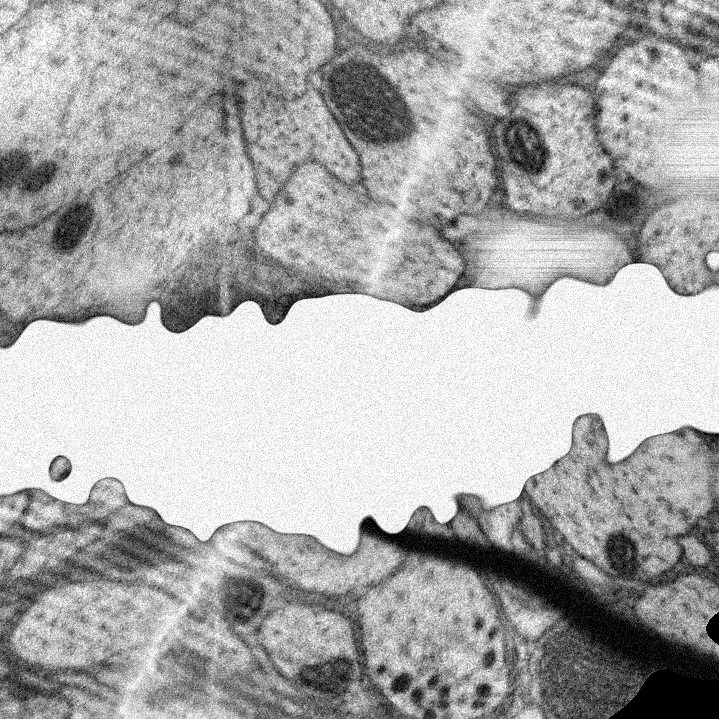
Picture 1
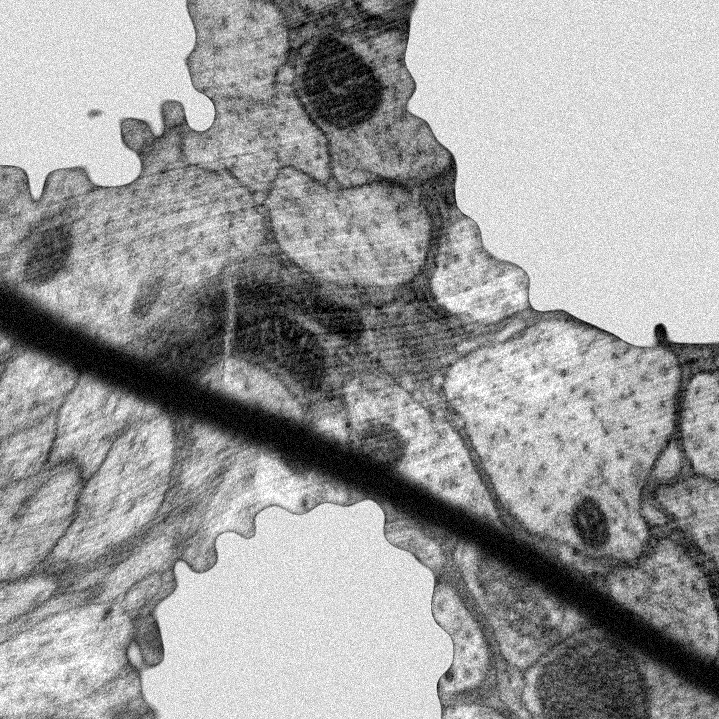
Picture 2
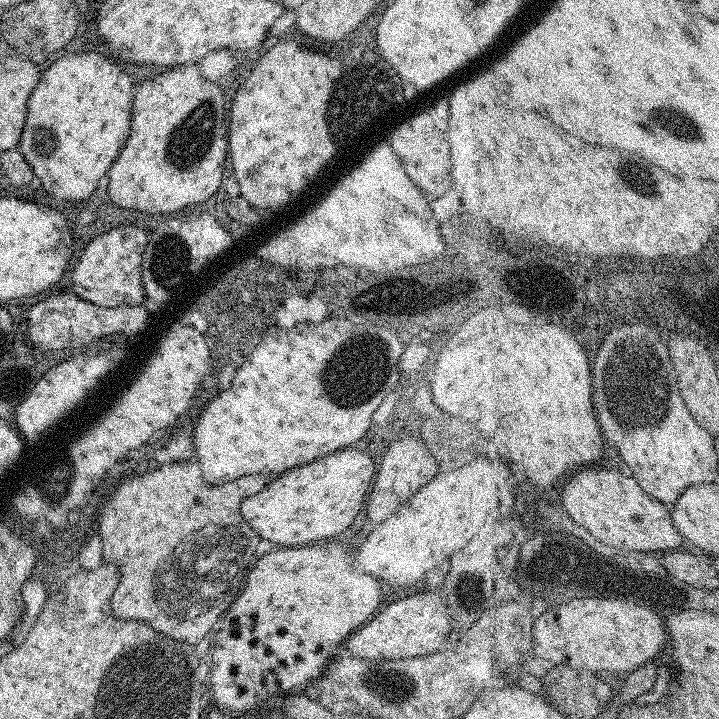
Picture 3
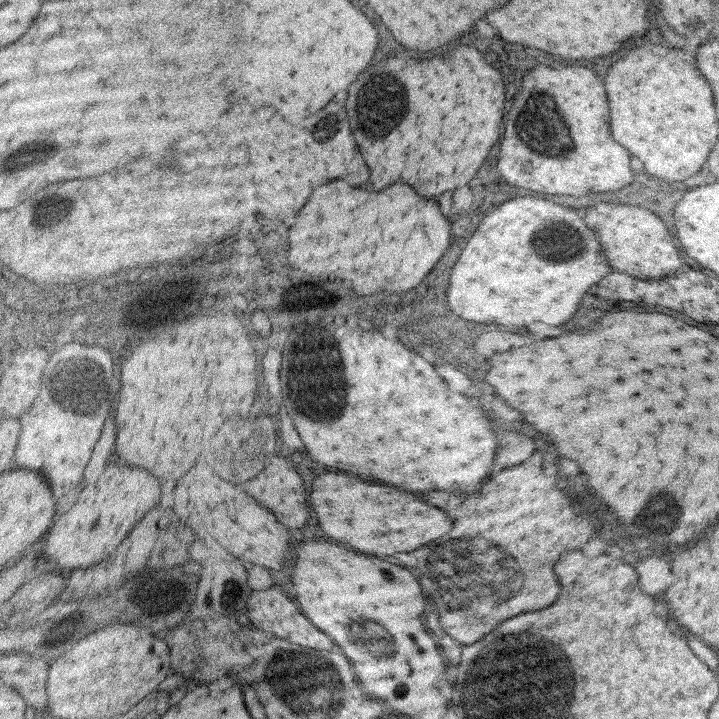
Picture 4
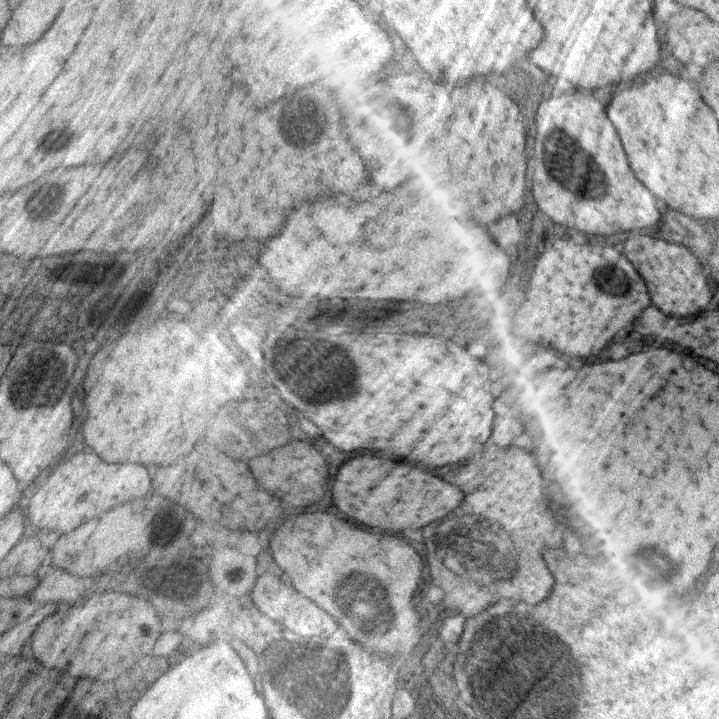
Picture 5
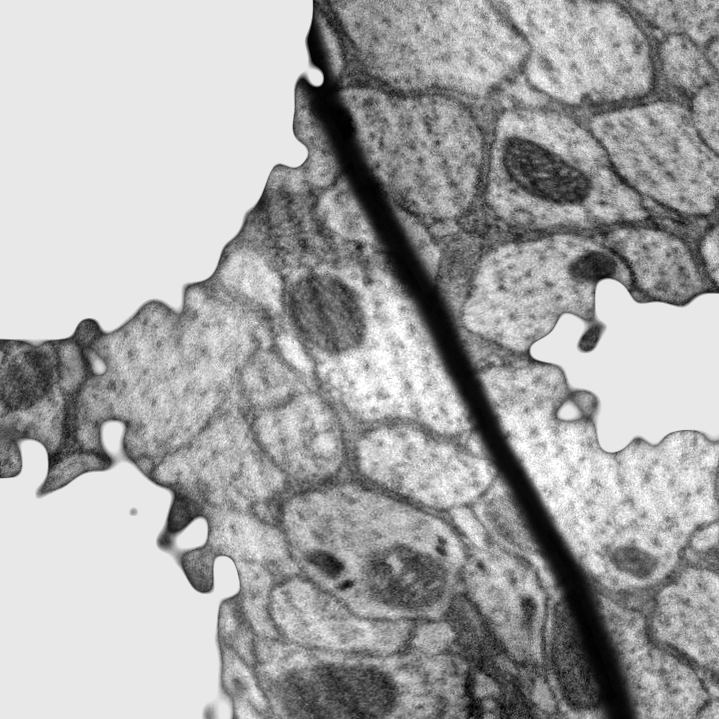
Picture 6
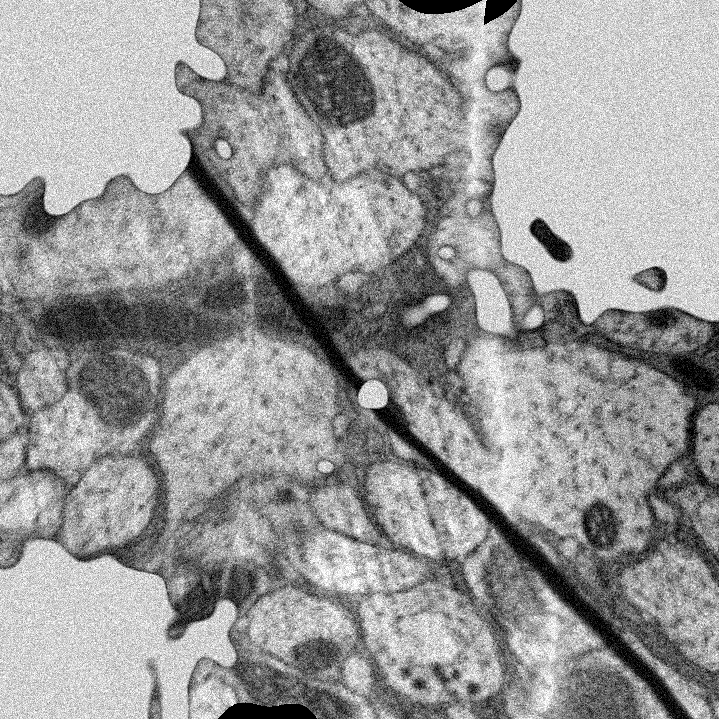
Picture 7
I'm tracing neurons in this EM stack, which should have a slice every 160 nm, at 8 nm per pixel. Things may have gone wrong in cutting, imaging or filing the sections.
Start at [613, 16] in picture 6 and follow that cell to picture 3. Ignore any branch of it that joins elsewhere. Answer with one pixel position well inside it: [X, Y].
[196, 2]

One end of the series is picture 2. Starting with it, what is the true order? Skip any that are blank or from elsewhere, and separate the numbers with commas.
2, 7, 1, 3, 4, 5, 6

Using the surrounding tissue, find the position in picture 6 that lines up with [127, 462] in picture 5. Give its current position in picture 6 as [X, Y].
[140, 455]

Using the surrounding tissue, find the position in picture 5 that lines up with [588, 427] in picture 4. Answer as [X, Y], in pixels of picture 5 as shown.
[579, 459]

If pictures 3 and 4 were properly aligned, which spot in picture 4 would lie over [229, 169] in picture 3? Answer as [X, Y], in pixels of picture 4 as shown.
[492, 144]

